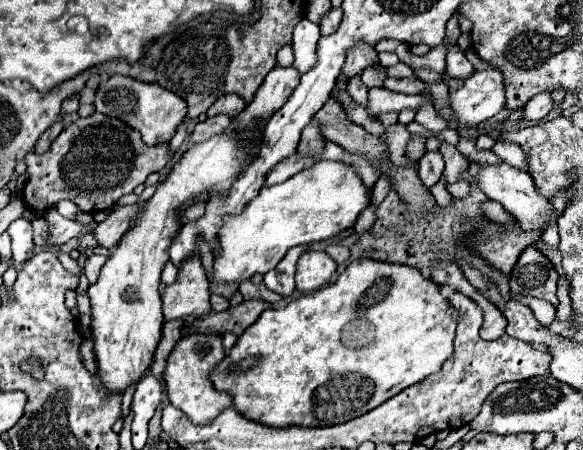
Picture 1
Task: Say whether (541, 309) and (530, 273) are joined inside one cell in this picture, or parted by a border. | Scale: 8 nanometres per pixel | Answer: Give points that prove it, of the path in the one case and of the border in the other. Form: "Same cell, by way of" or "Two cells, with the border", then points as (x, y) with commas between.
Two cells, with the border (512, 295), (532, 296), (533, 298), (547, 301), (548, 303), (551, 303), (554, 307), (556, 307)

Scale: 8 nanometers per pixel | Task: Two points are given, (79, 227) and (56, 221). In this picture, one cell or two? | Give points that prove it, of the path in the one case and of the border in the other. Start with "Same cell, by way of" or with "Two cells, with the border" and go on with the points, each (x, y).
Same cell, by way of (67, 223)

